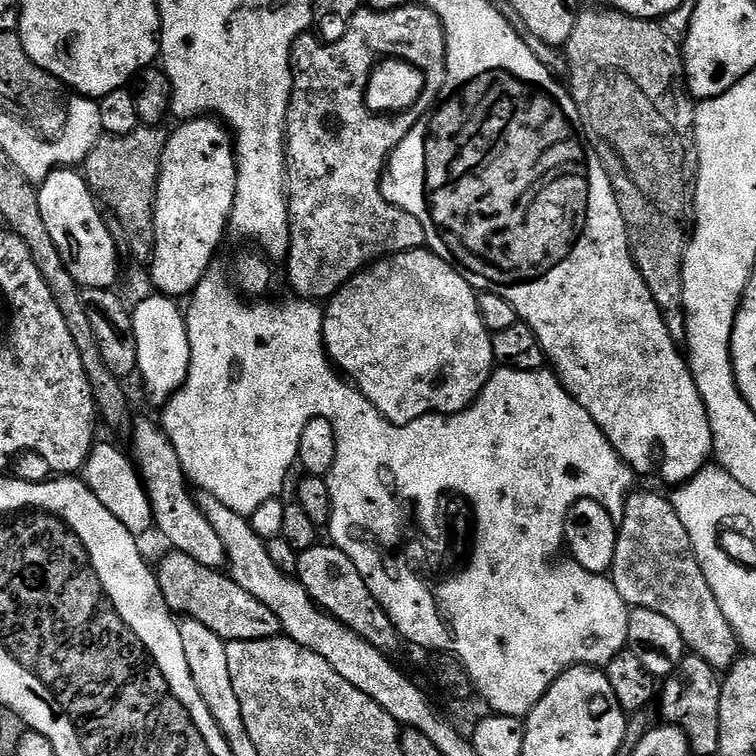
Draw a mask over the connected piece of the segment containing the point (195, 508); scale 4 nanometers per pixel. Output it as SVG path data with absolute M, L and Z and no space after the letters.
M140 420L134 428L132 438L134 440L132 456L151 500L155 529L158 532L160 530L169 543L168 546L175 551L194 558L207 568L223 569L226 564L226 553L222 546L222 538L218 538L214 526L210 526L209 520L202 514L195 495L192 496L184 468L168 436L157 423L155 425L148 420Z

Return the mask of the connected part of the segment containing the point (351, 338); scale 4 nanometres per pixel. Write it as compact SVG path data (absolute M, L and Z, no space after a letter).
M427 247L415 248L409 252L393 252L350 277L327 301L324 308L324 345L328 350L328 359L391 424L409 424L423 416L449 416L466 410L480 397L496 364L492 353L492 333L482 322L482 314L478 314L477 295L476 289L468 285L466 278L462 278L462 274L458 274L454 266L442 262L442 258L428 251Z

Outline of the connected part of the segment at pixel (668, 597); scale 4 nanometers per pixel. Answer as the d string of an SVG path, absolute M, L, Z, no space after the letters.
M636 490L623 504L624 517L618 520L614 562L610 569L610 579L618 594L632 608L658 610L658 614L674 622L678 634L682 634L685 649L691 655L701 656L717 670L731 668L742 652L740 639L732 632L730 622L726 622L726 614L722 614L722 606L718 606L718 598L714 598L714 590L710 590L710 582L706 582L706 574L702 574L702 566L698 566L690 534L686 534L686 526L682 526L682 518L678 518L671 499L656 492Z

